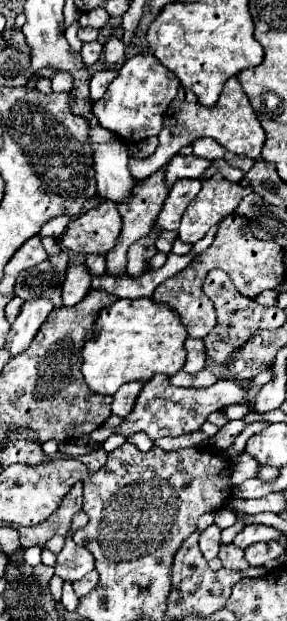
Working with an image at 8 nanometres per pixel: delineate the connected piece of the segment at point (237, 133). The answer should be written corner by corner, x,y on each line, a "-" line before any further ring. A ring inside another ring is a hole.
230,77
226,81
226,85
224,85
224,89
220,93
220,99
218,99
218,103
214,107
200,105
196,95
190,89
180,87
176,99
172,101
172,105
166,111
162,131
158,133
160,145
158,145
156,153
150,155
144,161
130,161
128,167
130,167
132,175
138,181
142,181
142,179
150,177
154,171
158,171
160,167
164,167
170,161
170,157
174,157
182,147
186,147
192,141
202,139
202,137
216,139
222,147
226,147
228,151
232,151
236,155
246,155
250,159
258,159
260,157
260,149
264,145
266,135
264,135
264,129
262,129
260,121
256,119
256,113
254,113
250,101
248,101
246,93
242,91
242,87
240,87
236,77

